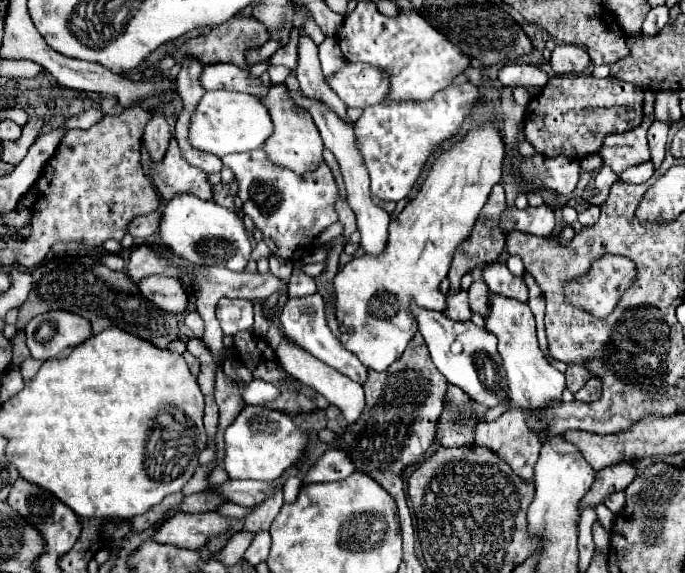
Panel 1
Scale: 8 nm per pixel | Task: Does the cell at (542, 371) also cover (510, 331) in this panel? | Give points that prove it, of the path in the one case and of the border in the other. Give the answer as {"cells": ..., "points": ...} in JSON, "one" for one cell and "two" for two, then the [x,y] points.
{"cells":"one","points":[[520,352]]}

